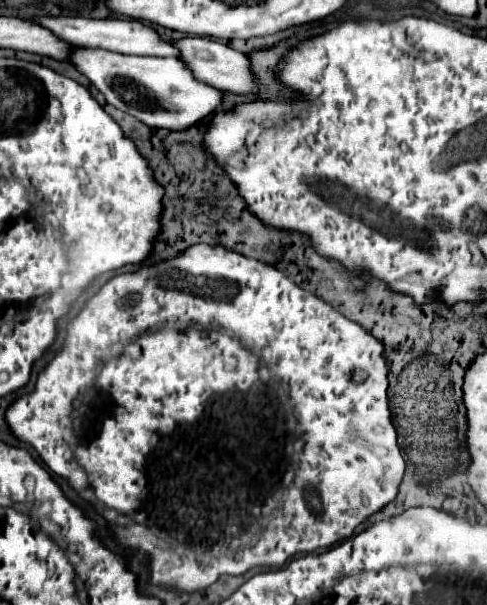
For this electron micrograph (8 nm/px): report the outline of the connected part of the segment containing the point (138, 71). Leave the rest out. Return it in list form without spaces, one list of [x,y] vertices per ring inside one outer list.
[[[76,47],[70,49],[68,61],[92,81],[112,107],[134,115],[150,127],[172,131],[188,129],[212,115],[222,101],[222,91],[196,81],[176,57],[136,57]]]

